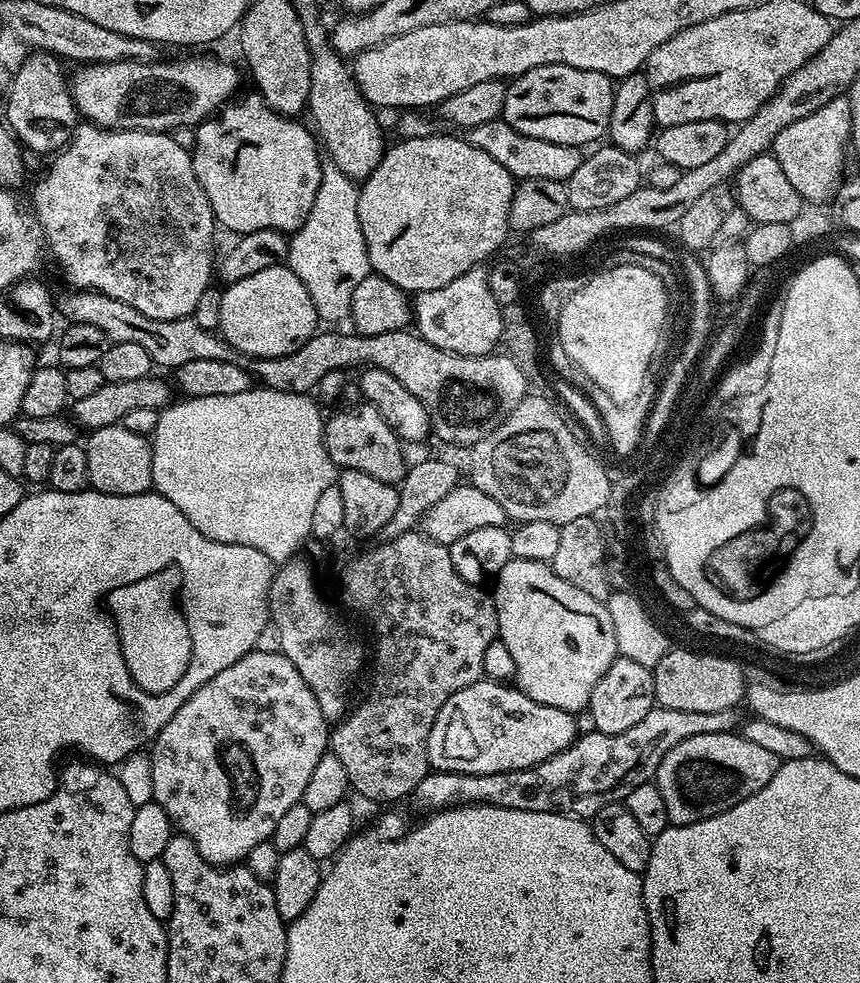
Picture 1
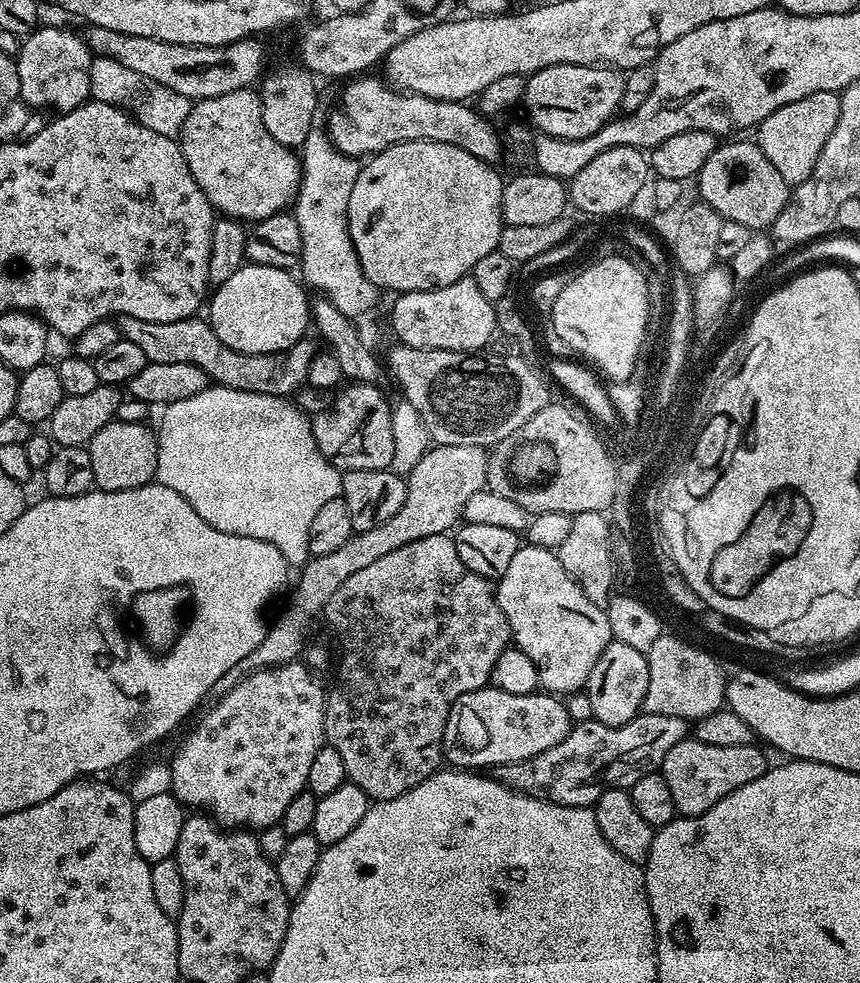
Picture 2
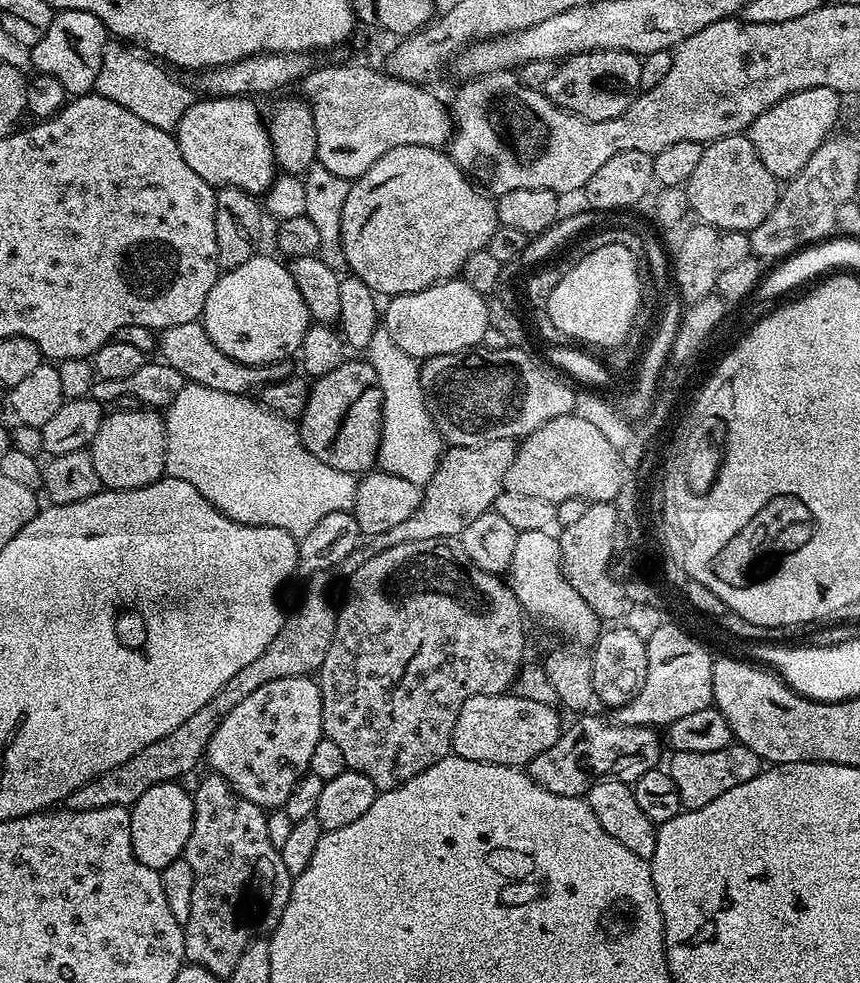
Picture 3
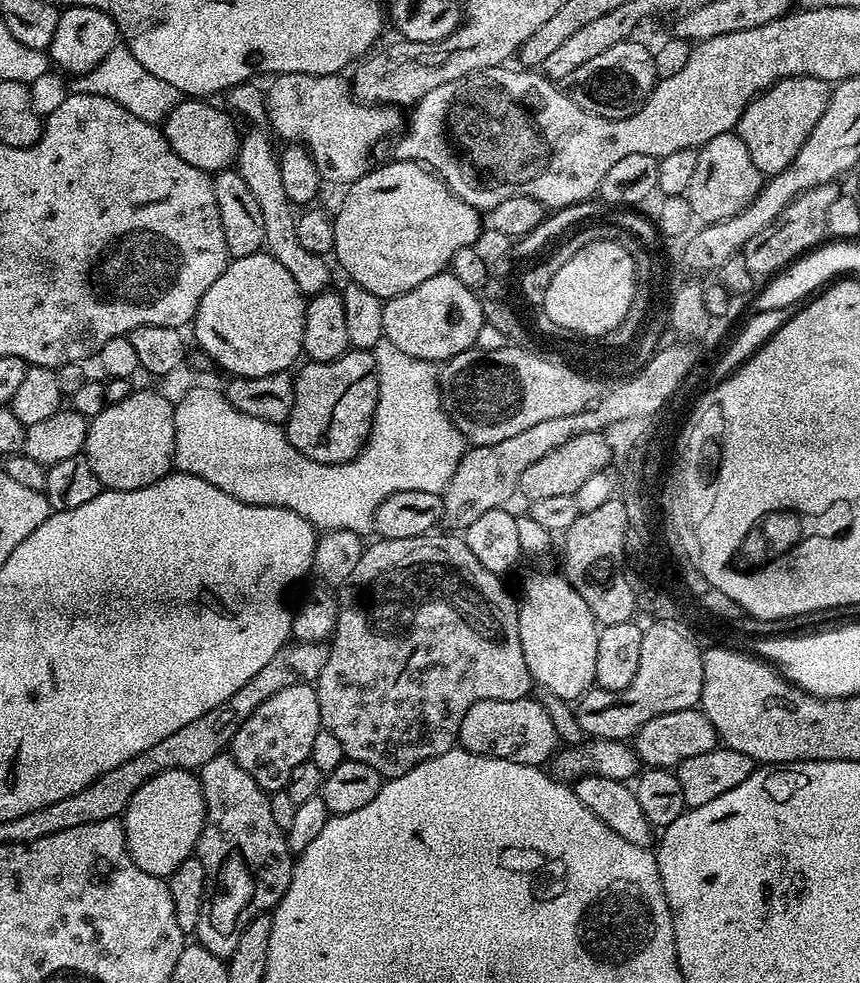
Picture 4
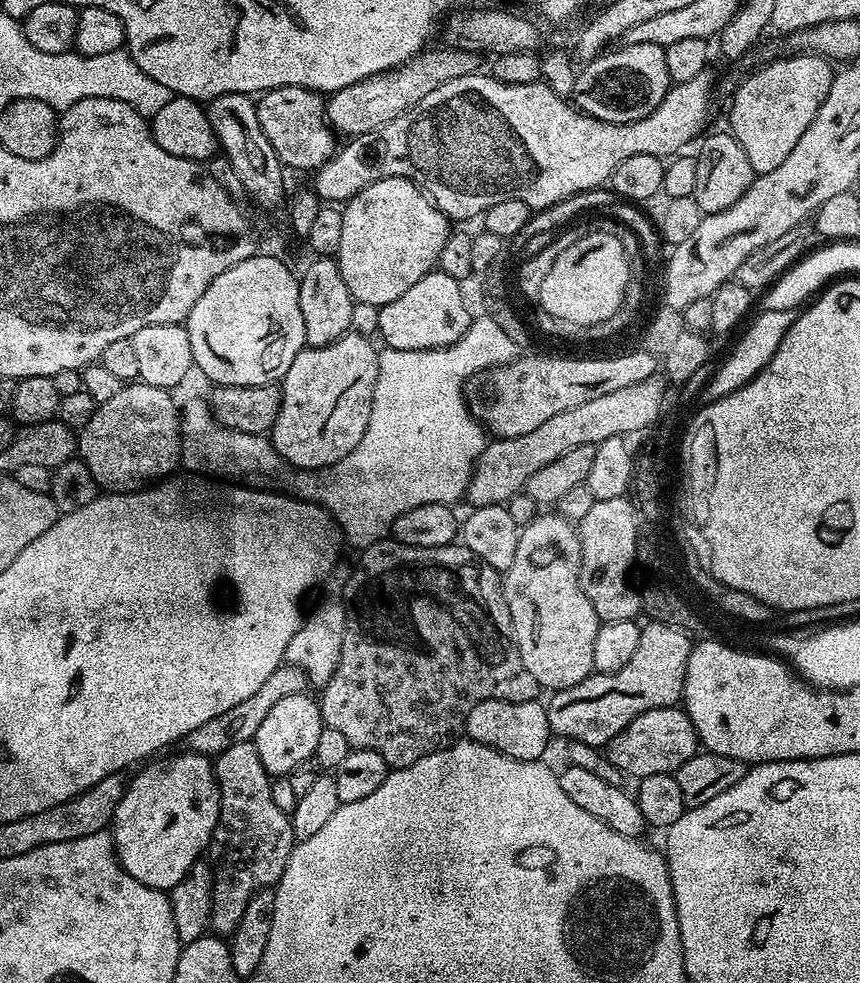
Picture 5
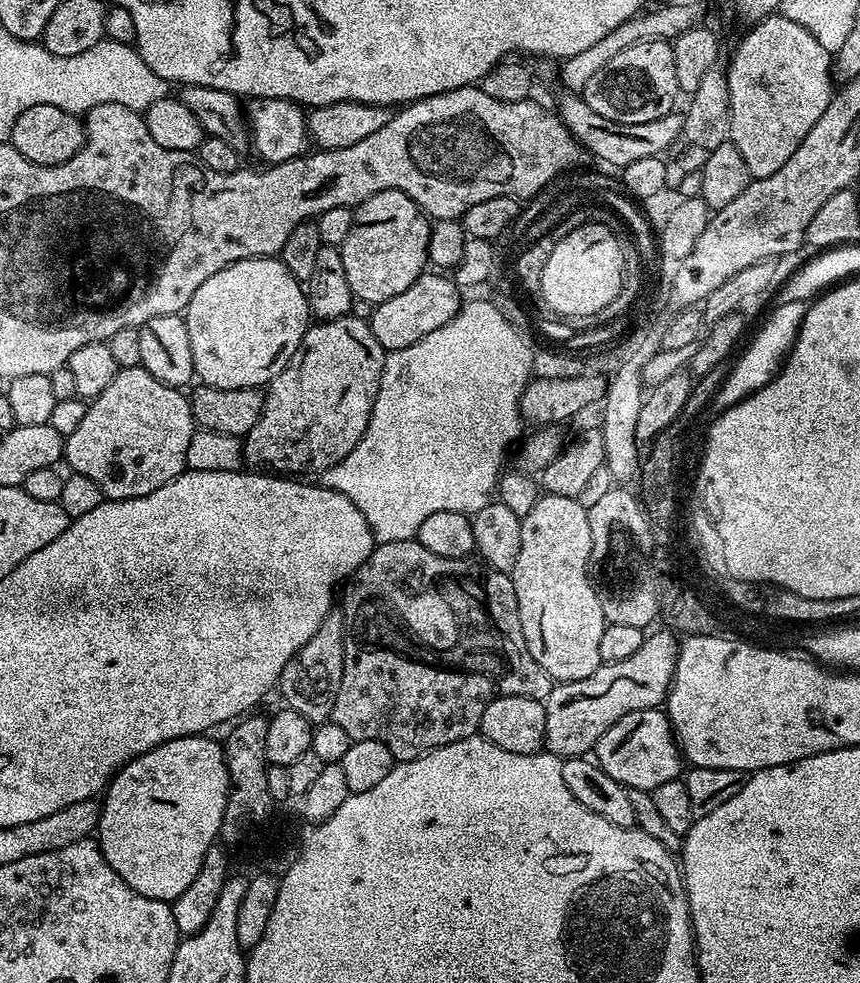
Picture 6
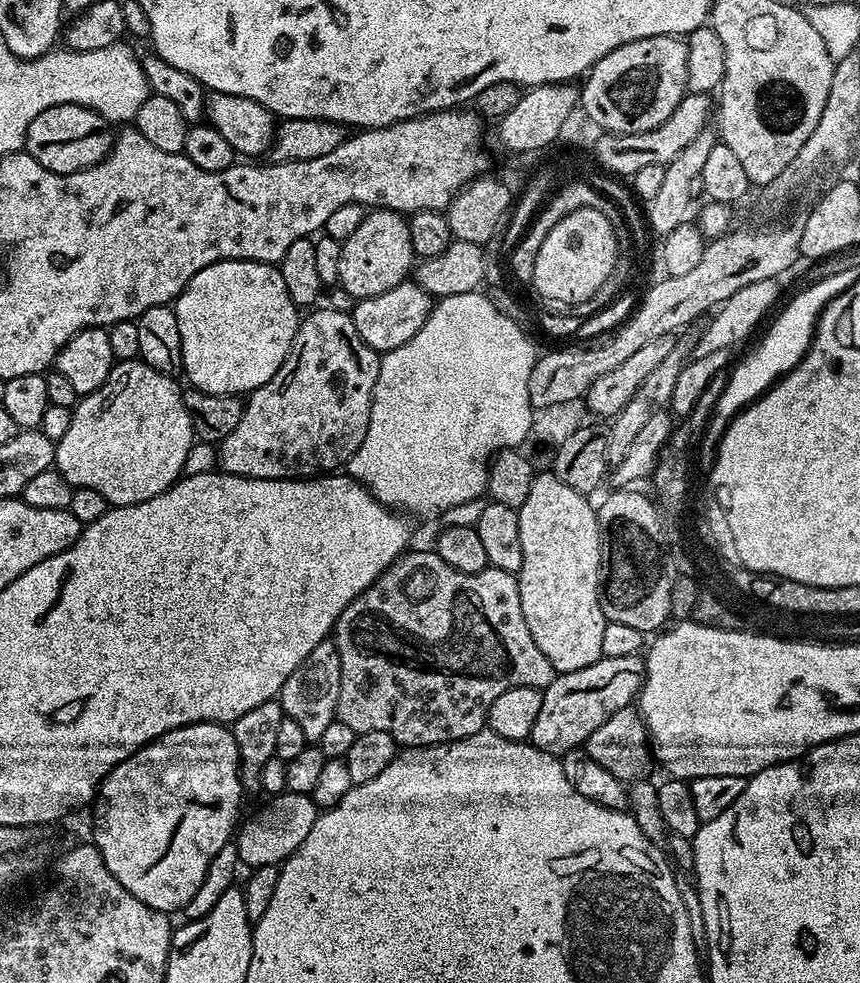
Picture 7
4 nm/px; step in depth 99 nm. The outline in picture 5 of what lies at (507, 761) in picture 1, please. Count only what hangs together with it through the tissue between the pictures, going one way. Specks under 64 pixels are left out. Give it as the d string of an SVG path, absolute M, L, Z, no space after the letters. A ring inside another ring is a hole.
M539 699L530 702L506 702L487 700L478 702L466 718L464 731L467 739L482 746L490 746L495 752L515 760L540 760L553 739L552 727L548 721L548 709Z

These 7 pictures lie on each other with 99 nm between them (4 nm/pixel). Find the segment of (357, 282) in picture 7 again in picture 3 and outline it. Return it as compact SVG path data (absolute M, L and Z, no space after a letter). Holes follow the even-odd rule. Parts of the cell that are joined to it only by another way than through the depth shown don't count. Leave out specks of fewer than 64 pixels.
M398 146L394 150L382 154L382 158L378 158L378 162L374 162L374 166L370 166L370 170L366 170L366 174L362 174L358 179L351 181L349 194L342 208L340 246L344 255L344 264L348 268L347 271L361 279L375 294L379 294L381 297L384 295L384 298L391 298L411 292L421 292L430 286L441 284L443 280L459 277L466 258L470 258L470 254L483 252L487 249L496 227L498 227L498 221L493 197L481 191L470 179L469 173L462 171L452 161L452 157L447 151L440 148L427 148L426 146Z

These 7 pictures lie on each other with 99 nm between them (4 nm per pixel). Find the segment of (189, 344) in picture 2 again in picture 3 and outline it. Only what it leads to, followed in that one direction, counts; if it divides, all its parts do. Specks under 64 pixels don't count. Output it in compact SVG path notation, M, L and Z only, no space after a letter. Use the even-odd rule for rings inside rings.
M200 320L182 322L182 326L161 328L158 332L158 356L163 363L174 366L184 375L185 381L201 384L210 390L222 390L222 394L238 394L246 396L255 393L266 384L285 380L290 376L288 364L247 364L230 358L230 354L222 354L218 346L206 334Z

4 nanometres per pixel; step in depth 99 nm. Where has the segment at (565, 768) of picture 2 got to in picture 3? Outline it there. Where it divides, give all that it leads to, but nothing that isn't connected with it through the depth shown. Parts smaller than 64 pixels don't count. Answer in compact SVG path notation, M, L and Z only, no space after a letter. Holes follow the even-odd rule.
M584 714L561 731L558 742L550 750L542 750L526 766L529 778L538 786L559 796L583 797L599 780L621 780L632 784L646 770L657 767L660 761L662 736L655 727L639 728L618 724L611 719Z

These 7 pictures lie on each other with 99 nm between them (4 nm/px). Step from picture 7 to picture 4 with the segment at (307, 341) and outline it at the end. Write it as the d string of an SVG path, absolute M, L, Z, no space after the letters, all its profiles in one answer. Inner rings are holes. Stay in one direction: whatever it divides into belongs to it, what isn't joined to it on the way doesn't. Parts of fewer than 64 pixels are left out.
M349 350L334 362L321 364L305 363L300 373L295 373L294 379L294 410L290 410L290 418L286 425L288 441L306 458L314 458L319 464L341 464L347 460L356 459L364 447L372 422L376 418L376 403L378 402L378 374L376 373L376 358L371 351Z

